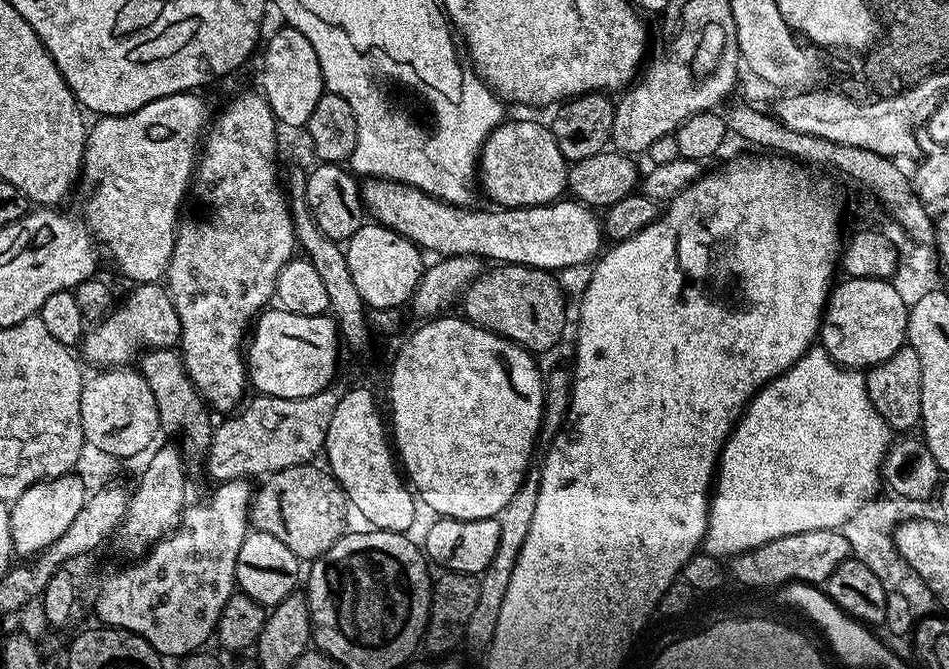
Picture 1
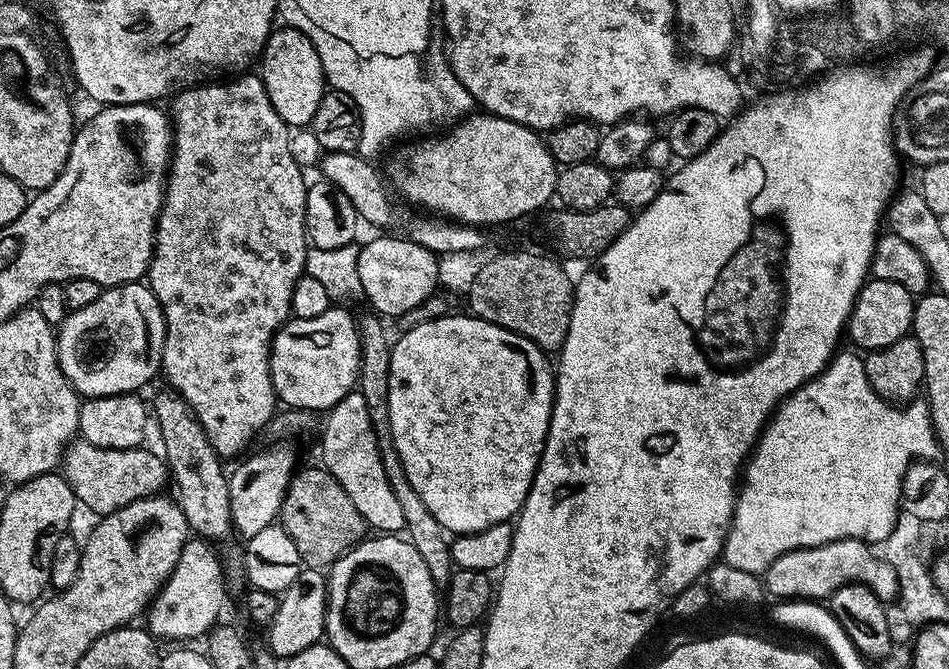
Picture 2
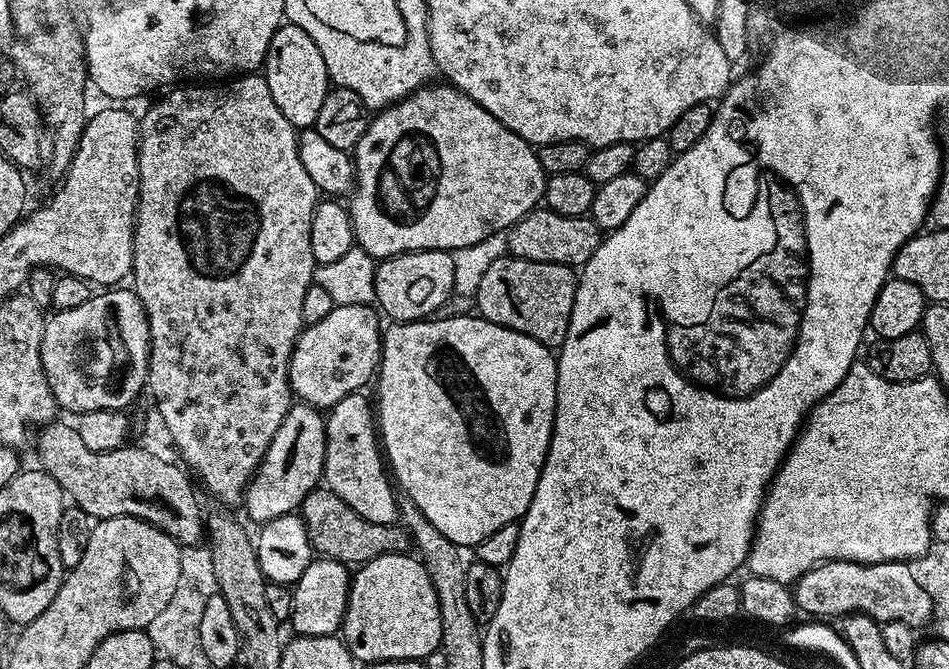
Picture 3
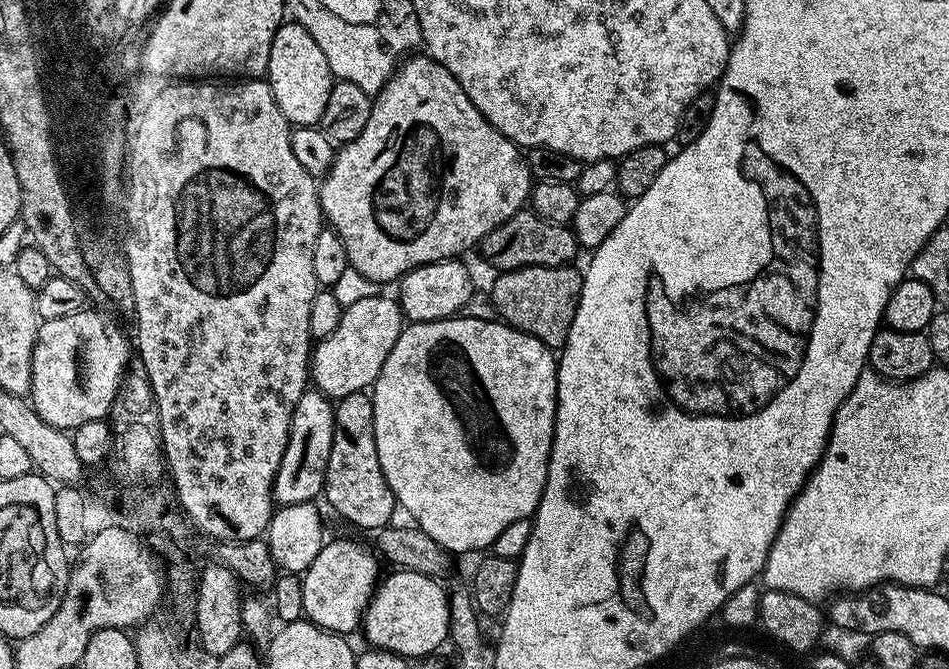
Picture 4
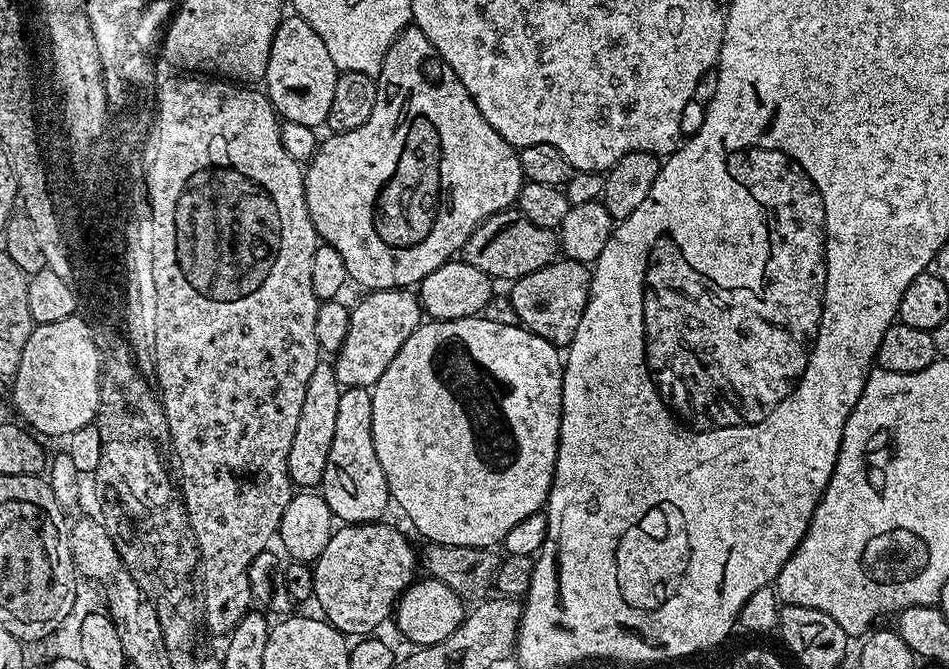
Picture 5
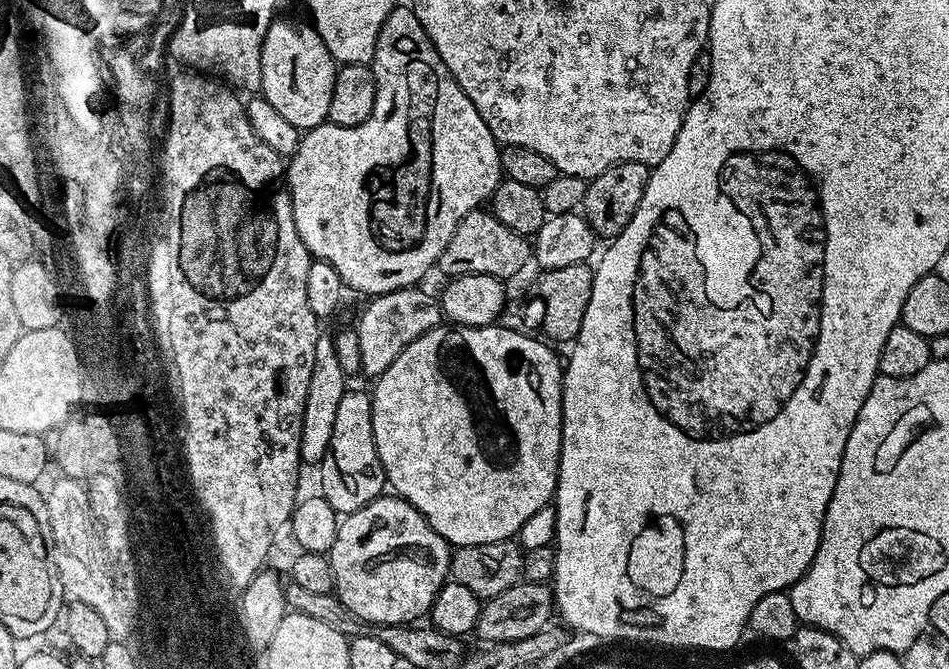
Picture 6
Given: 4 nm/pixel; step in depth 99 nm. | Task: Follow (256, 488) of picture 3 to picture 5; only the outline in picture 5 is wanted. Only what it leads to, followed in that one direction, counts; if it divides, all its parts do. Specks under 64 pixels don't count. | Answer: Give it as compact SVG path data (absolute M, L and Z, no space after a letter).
M331 363L314 366L310 382L306 382L306 398L302 398L302 414L298 414L298 430L294 434L294 446L290 446L288 473L293 485L300 490L312 490L324 483L326 458L330 454L330 442L334 442L334 425L338 419L338 398L342 385Z

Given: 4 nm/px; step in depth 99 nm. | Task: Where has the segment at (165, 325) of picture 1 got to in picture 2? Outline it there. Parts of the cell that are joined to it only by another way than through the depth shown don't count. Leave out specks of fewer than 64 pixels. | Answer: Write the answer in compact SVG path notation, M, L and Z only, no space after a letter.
M132 281L103 289L89 306L71 309L68 317L55 329L56 353L62 374L76 395L92 399L129 395L138 391L159 373L162 346L165 344L165 316L157 296L147 283Z

